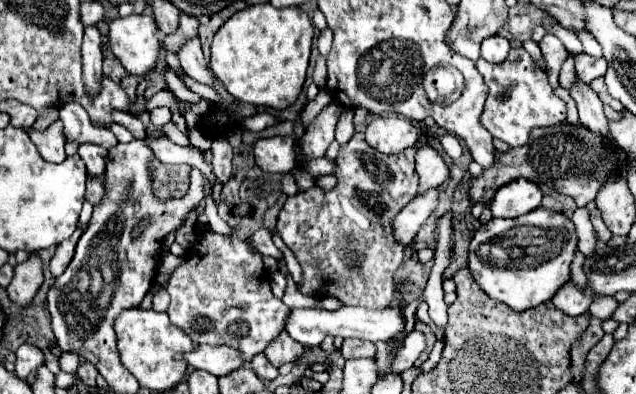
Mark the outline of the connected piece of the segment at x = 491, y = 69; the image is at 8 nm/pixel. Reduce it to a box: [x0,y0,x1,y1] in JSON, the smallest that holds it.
[478,48,566,146]

